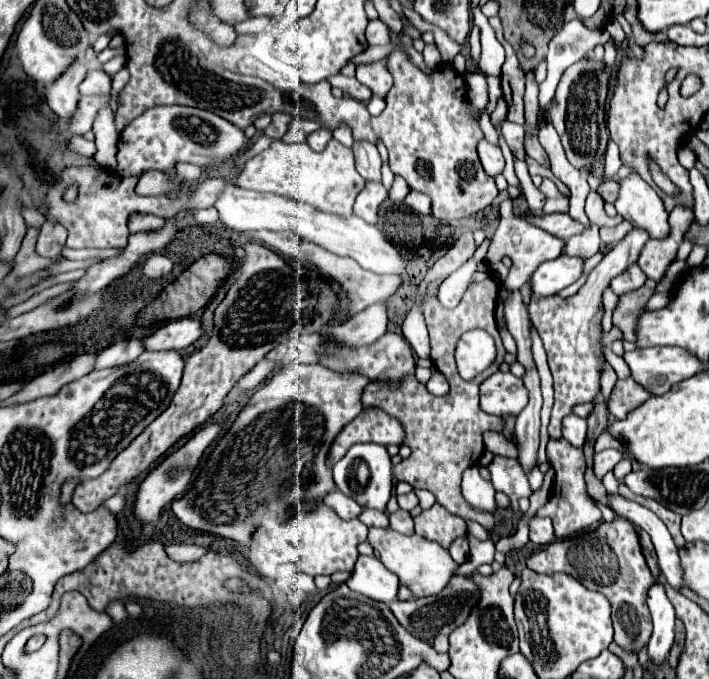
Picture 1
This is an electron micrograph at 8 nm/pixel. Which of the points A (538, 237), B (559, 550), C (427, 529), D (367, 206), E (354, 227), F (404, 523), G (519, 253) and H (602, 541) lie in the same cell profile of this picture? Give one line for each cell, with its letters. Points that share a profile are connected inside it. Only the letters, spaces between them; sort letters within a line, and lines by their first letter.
A G
B H
C
D
E
F

